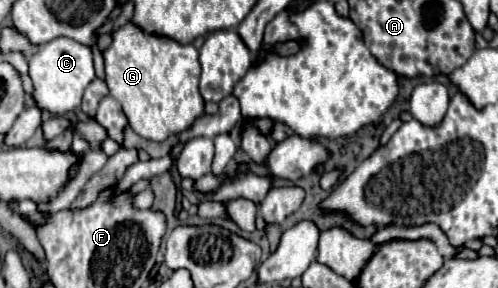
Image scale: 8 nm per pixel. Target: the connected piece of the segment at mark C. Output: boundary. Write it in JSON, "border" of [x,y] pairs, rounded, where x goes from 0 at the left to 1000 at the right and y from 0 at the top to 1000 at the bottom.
{"border":[[[116,128],[88,149],[68,191],[56,205],[56,260],[68,295],[68,351],[84,385],[104,399],[129,399],[161,372],[165,323],[177,288],[193,267],[185,226],[185,170],[161,156],[137,128]]]}

